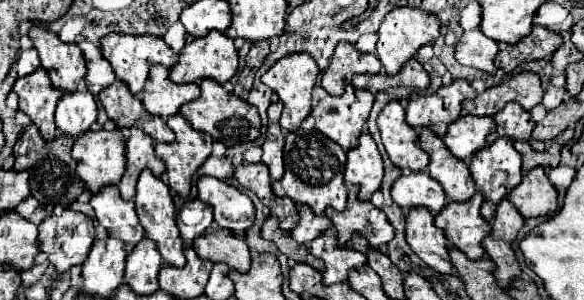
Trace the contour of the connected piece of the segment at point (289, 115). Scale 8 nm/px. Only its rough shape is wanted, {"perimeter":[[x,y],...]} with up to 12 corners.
{"perimeter":[[306,53],[274,63],[260,79],[284,103],[294,131],[312,109],[318,65]]}

